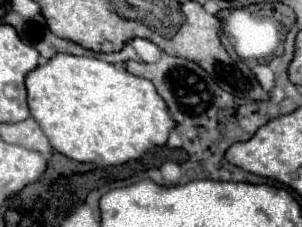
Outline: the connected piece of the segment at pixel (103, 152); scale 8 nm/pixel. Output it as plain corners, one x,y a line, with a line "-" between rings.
59,53
49,59
45,65
39,65
27,75
27,101
31,117
39,123
43,133
49,137
51,147
79,163
101,161
103,165
123,165
139,159
143,153
163,147
169,139
171,129
177,123
169,117
169,109
163,97
157,93
155,85
149,79
131,75
121,64
111,65
95,57
75,57

